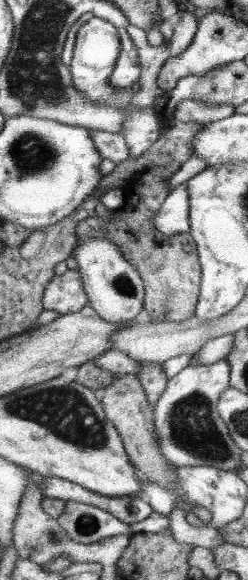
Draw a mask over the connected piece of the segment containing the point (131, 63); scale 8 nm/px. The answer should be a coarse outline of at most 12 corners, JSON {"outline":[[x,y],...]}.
{"outline":[[117,27],[121,51],[109,85],[130,90],[141,75],[139,58],[126,27]]}

